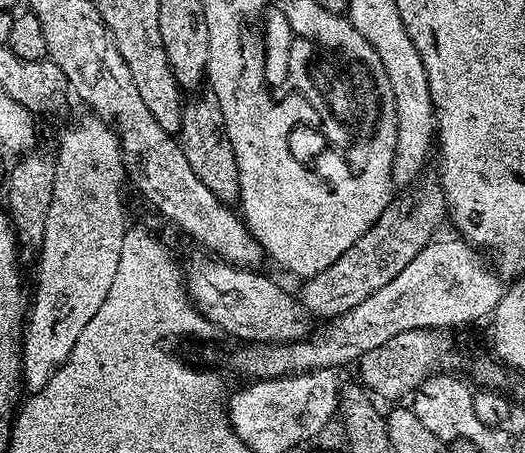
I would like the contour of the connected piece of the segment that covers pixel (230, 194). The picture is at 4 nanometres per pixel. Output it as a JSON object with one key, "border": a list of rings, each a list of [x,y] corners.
{"border":[[[206,89],[204,93],[193,96],[198,98],[193,98],[186,104],[185,111],[181,114],[179,141],[183,156],[187,156],[187,164],[191,164],[195,176],[199,176],[199,180],[203,180],[203,184],[210,188],[221,202],[233,204],[240,199],[241,193],[241,173],[237,171],[235,148],[225,131],[223,112],[219,108],[215,92]]]}

